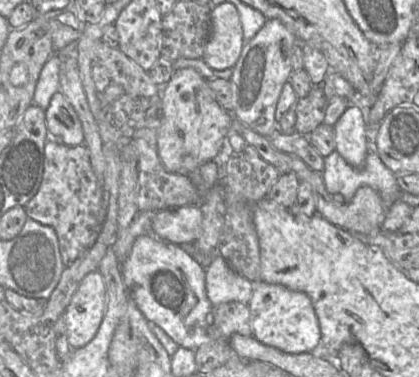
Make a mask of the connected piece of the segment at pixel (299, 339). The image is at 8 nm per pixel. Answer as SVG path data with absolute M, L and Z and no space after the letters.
M259 281L255 284L248 306L252 335L261 343L288 354L311 353L320 343L318 319L306 293Z

